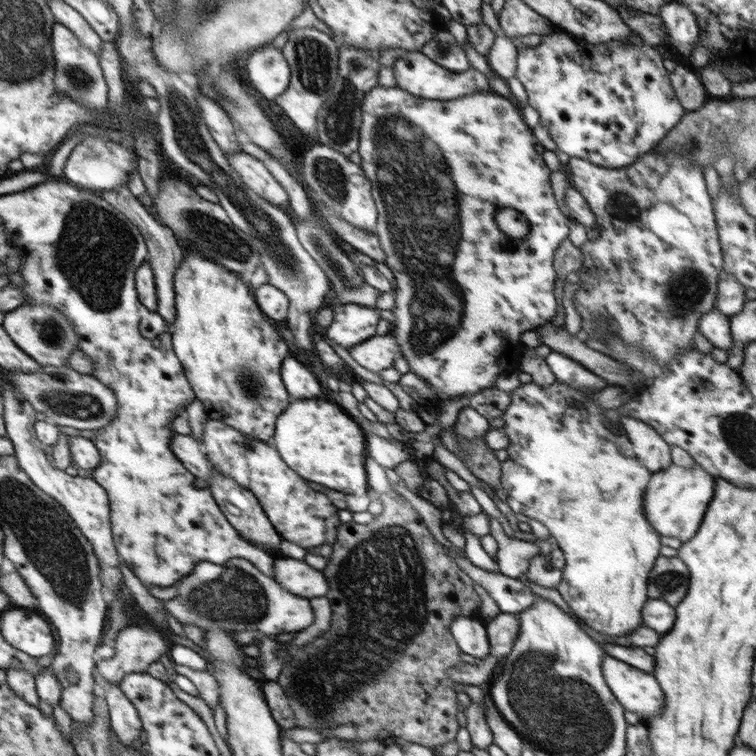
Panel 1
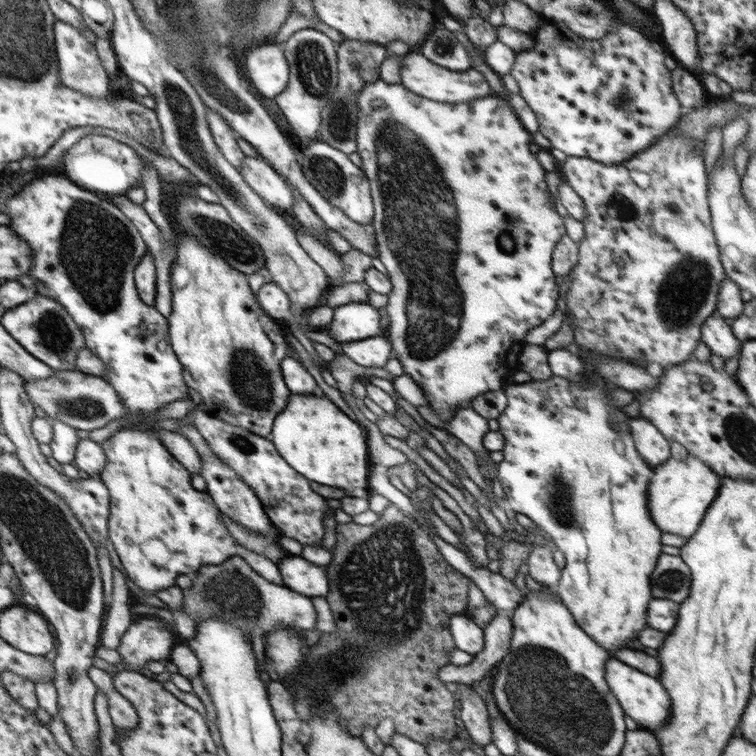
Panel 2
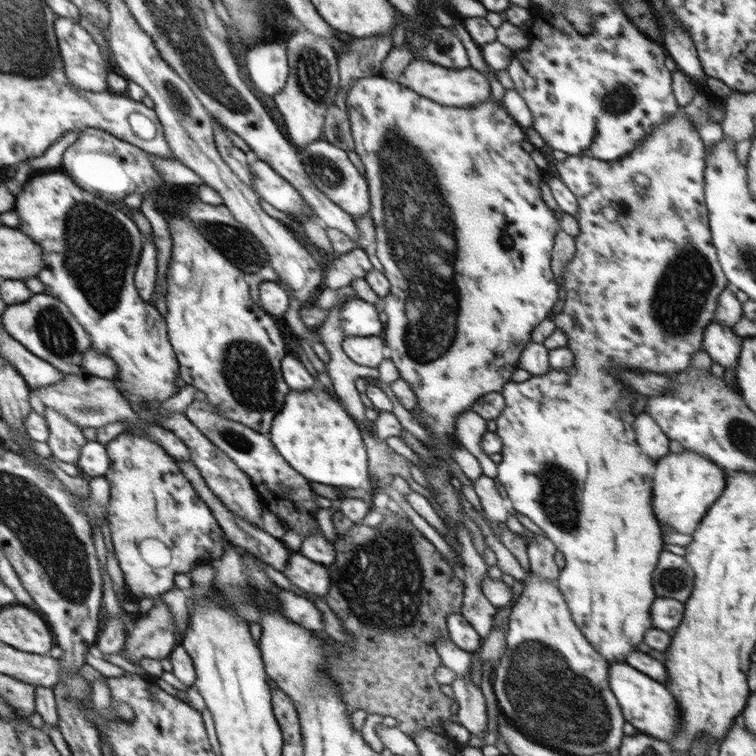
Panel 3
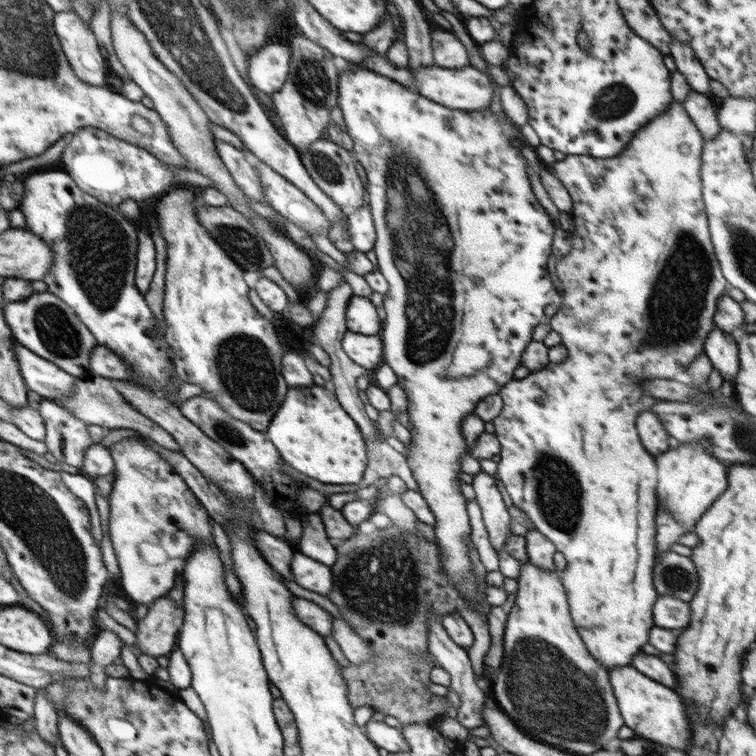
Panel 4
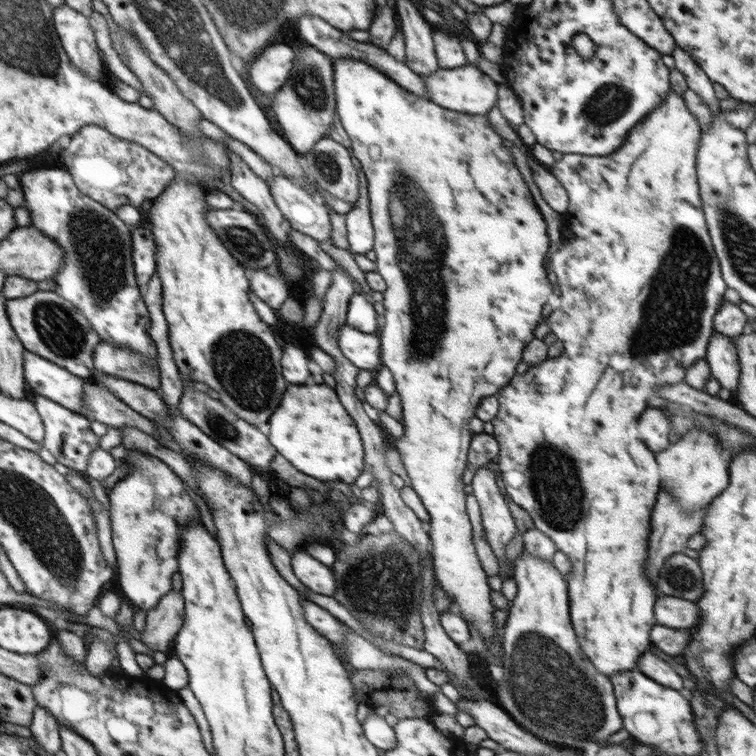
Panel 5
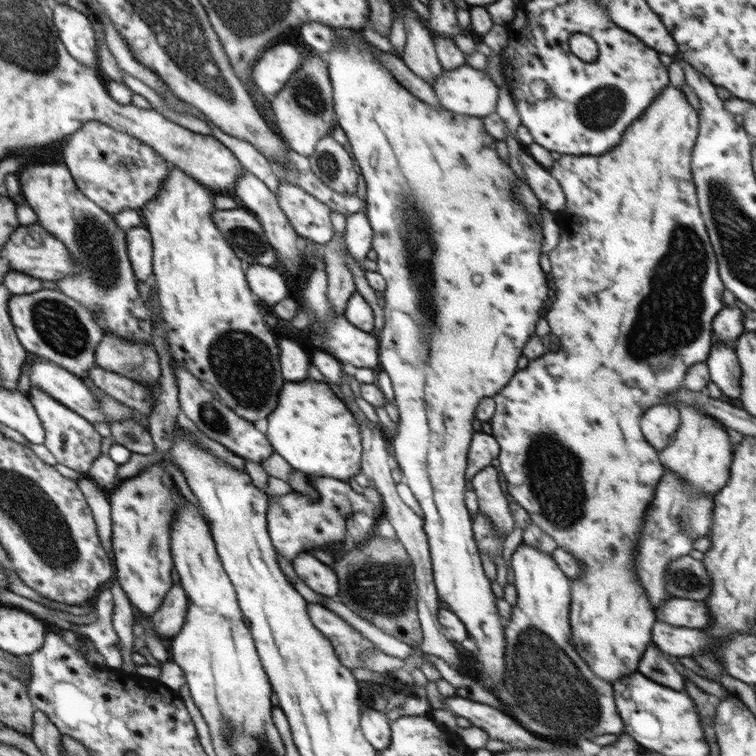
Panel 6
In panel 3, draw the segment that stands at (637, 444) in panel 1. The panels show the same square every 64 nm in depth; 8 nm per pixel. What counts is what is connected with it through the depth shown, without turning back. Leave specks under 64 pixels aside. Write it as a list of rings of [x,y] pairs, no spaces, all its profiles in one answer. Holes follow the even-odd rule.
[[[640,413],[633,423],[637,443],[650,460],[658,461],[669,453],[669,438],[651,416]]]

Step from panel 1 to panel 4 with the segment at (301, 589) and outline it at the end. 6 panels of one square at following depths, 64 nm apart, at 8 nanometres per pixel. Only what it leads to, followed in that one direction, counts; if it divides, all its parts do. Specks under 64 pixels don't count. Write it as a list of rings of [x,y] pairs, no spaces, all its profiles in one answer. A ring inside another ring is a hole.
[[[295,551],[293,554],[291,573],[293,581],[306,590],[327,595],[332,588],[330,568],[300,552]]]

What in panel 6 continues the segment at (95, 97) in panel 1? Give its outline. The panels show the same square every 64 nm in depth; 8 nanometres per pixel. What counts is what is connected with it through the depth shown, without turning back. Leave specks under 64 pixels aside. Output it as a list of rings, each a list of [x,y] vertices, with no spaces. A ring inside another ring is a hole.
[[[56,3],[53,10],[56,30],[63,39],[64,47],[84,66],[95,69],[98,58],[96,58],[96,40],[94,40],[94,30],[90,28],[90,20],[82,12],[70,8],[67,4]]]

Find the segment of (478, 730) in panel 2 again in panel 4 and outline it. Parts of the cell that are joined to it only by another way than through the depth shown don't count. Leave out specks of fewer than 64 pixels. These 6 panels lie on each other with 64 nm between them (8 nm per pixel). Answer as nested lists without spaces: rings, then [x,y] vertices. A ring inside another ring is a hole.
[[[432,613],[428,615],[427,629],[429,633],[429,652],[438,661],[439,666],[444,667],[451,674],[450,687],[458,694],[460,699],[460,707],[457,708],[456,720],[467,729],[478,728],[483,724],[483,718],[481,716],[483,704],[485,704],[485,692],[479,688],[480,681],[477,681],[475,678],[467,649],[458,646],[449,637],[449,634],[443,628],[442,622],[438,621]]]

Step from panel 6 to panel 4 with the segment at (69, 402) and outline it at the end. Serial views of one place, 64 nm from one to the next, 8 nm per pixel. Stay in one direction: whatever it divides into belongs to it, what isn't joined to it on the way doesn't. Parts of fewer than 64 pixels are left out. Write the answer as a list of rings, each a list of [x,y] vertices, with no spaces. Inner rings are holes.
[[[20,343],[13,346],[13,351],[29,390],[34,390],[50,400],[63,399],[71,395],[76,376],[64,372],[57,364],[34,354]]]

